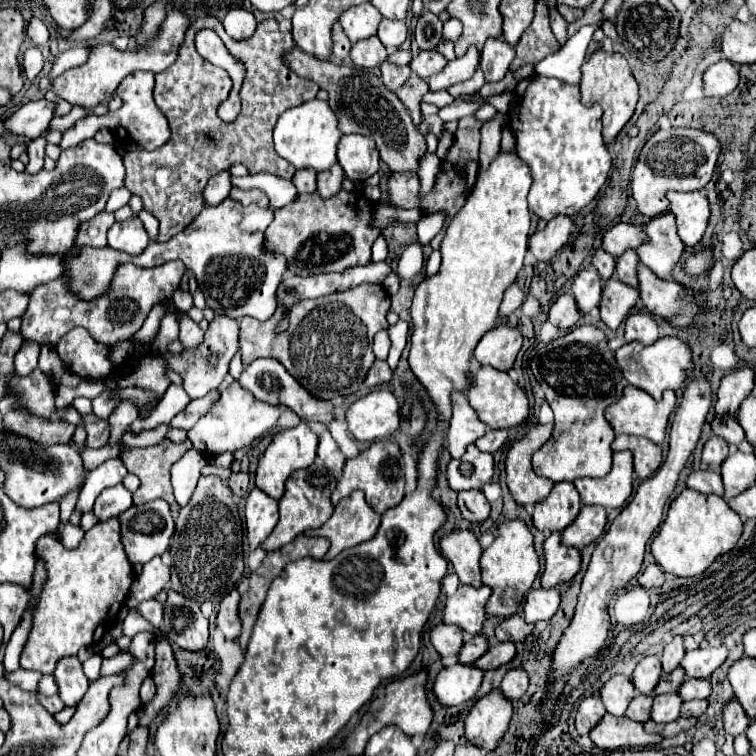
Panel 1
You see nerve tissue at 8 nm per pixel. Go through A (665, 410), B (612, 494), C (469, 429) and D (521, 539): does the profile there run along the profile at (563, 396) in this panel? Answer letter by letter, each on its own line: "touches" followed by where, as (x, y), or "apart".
A: touches (611, 405)
B: touches (597, 477)
C: apart
D: apart

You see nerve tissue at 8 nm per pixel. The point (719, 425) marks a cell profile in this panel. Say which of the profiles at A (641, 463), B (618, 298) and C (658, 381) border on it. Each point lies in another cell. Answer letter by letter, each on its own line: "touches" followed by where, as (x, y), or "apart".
A: apart
B: apart
C: apart

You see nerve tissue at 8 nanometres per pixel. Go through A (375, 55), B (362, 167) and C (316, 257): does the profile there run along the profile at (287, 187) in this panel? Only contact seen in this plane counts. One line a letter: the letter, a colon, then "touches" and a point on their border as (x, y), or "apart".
A: apart
B: apart
C: touches (287, 203)

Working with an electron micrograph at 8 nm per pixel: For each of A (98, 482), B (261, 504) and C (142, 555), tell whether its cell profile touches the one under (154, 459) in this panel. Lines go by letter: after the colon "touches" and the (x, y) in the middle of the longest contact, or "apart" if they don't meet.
A: touches (123, 464)
B: apart
C: touches (153, 499)

